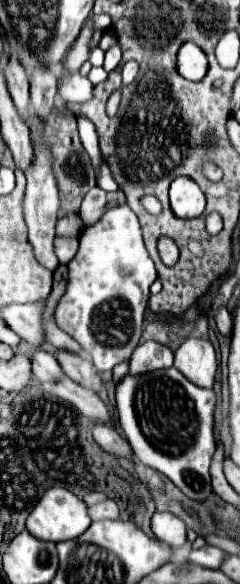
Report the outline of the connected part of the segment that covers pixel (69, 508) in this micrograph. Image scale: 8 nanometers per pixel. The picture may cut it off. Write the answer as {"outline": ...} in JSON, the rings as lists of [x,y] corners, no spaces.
{"outline":[[[49,488],[27,518],[27,530],[49,542],[81,536],[91,524],[87,504],[65,488]]]}

